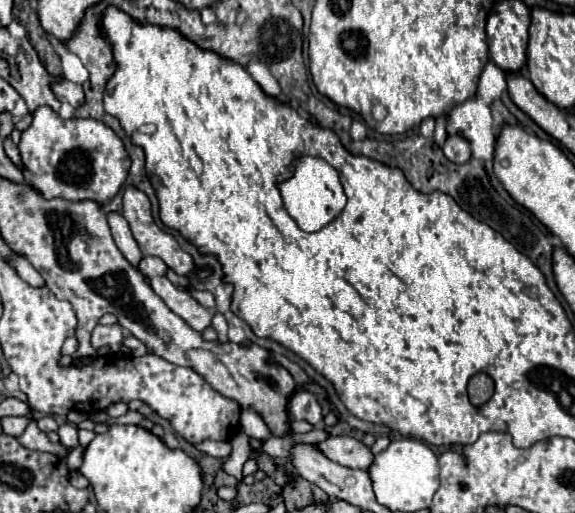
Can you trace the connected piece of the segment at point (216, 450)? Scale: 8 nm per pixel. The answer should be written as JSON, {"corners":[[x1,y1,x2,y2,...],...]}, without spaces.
{"corners":[[205,439,205,441,201,441,201,443,197,445,197,449,203,451,203,453,207,453,207,455,211,455,211,457,221,457,221,459,223,459,223,457,229,457,229,453,231,453,231,443]]}

